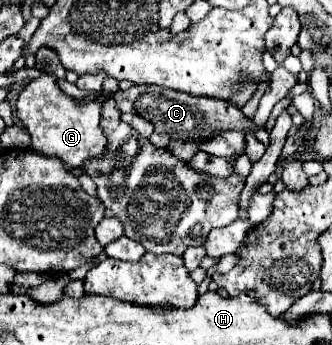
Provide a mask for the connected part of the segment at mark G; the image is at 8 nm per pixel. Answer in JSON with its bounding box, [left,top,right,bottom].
[16,73,106,169]

